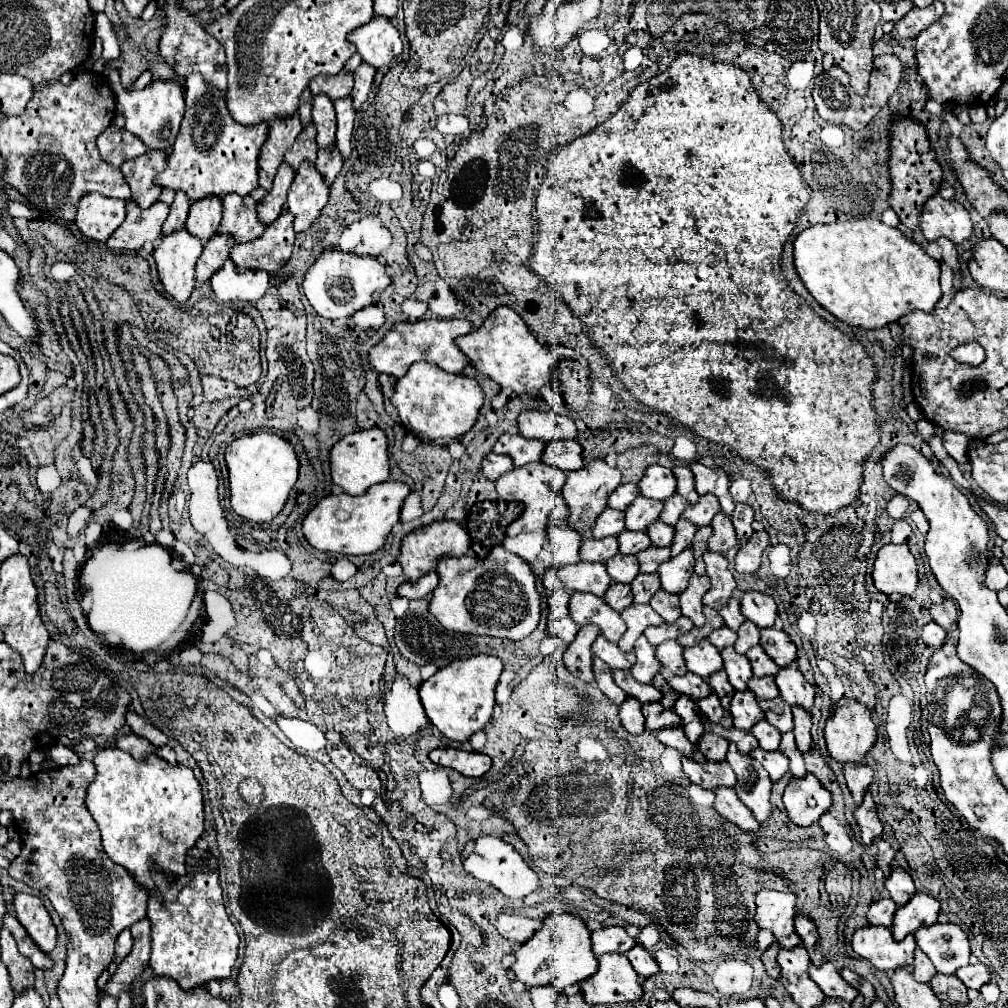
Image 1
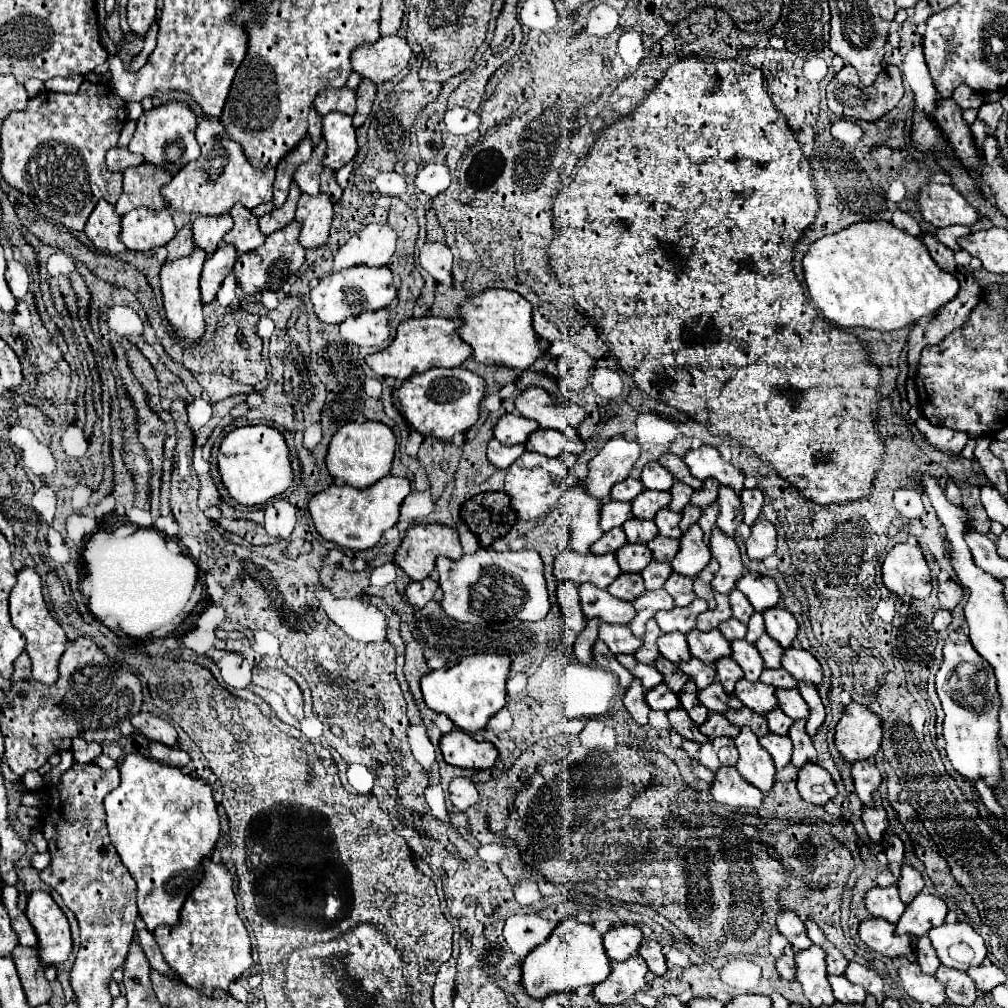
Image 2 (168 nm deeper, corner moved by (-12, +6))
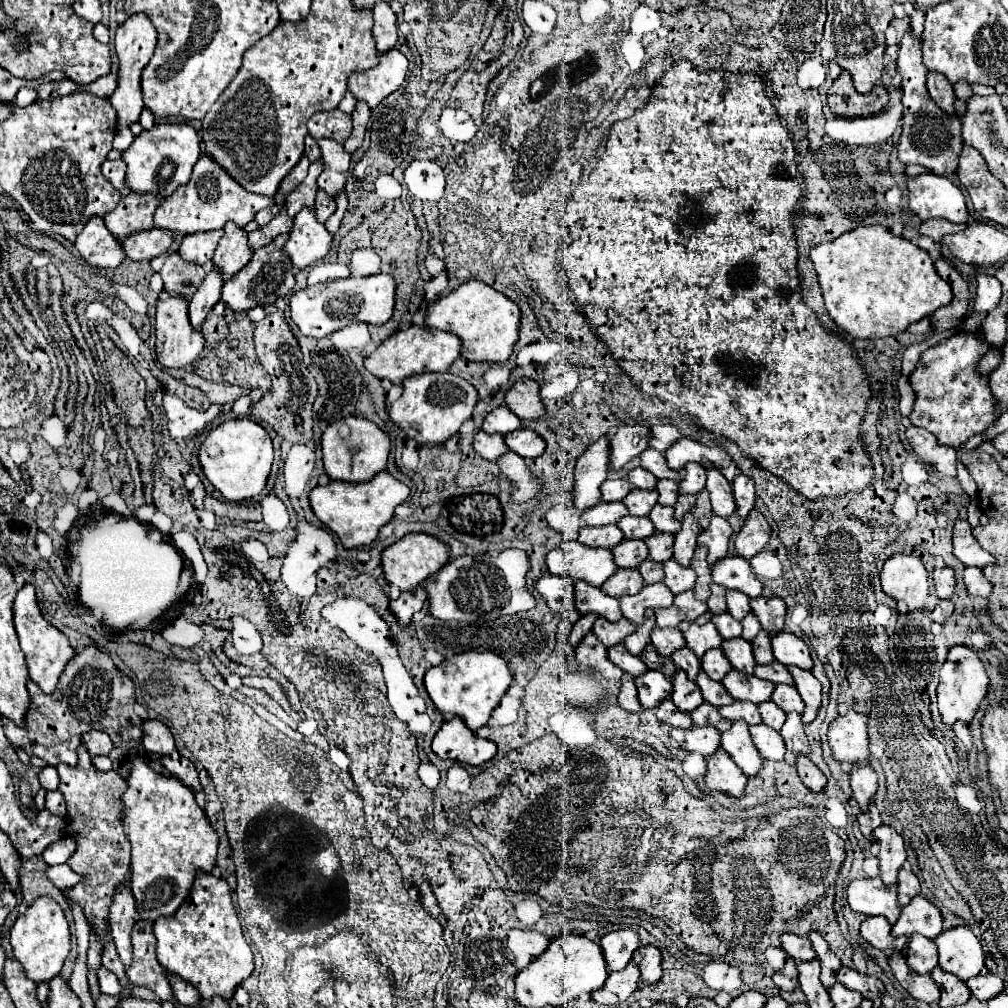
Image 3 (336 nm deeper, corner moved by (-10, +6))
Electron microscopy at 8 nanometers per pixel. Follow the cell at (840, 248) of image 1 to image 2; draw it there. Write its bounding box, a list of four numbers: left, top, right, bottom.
[803,222,959,332]

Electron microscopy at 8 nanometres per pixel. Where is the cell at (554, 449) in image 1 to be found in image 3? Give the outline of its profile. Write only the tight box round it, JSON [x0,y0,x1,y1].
[505,428,545,458]

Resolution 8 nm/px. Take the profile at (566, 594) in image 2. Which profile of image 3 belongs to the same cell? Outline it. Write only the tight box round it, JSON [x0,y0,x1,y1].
[535,574,581,624]

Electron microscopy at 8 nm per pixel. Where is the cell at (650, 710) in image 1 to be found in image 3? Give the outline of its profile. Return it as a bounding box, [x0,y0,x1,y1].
[635,670,671,708]

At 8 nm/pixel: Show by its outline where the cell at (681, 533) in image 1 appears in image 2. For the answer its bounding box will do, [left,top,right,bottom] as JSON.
[681,504,701,532]

